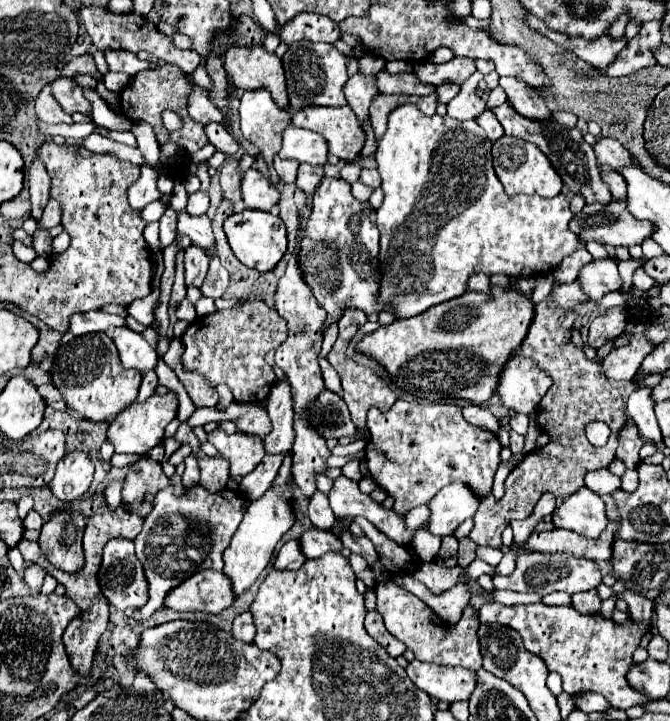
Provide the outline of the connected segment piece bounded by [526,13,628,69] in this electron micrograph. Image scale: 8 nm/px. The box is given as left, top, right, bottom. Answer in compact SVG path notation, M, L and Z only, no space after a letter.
M530 13L526 15L526 23L528 23L530 29L534 29L540 35L548 37L550 41L554 41L560 49L574 53L576 57L580 57L582 61L586 61L586 63L590 63L592 67L598 67L598 69L608 67L616 59L616 55L624 49L624 45L628 43L626 35L614 39L608 33L600 35L594 41L584 41L584 39L578 39L578 37L568 37L568 35L564 35L560 31L548 29L548 25L544 25L544 21L540 21L538 17L532 17Z

